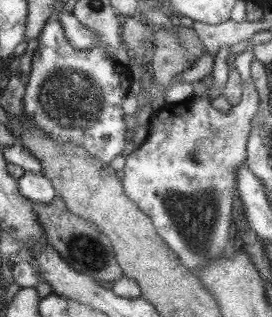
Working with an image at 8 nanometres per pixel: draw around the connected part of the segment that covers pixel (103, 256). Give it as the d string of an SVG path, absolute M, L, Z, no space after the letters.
M56 195L49 204L36 202L35 211L38 212L39 223L43 225L43 231L46 232L43 234L44 241L77 273L93 278L99 286L108 290L125 276L109 236L99 231L94 223L71 212L61 196Z

